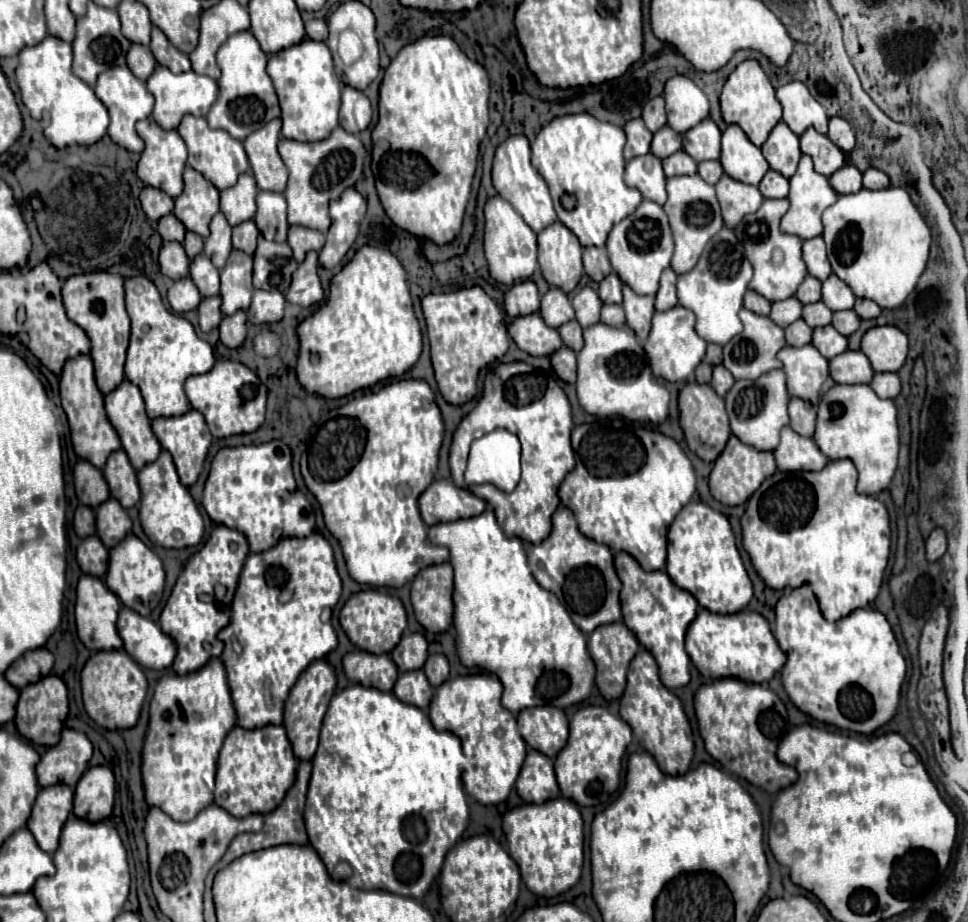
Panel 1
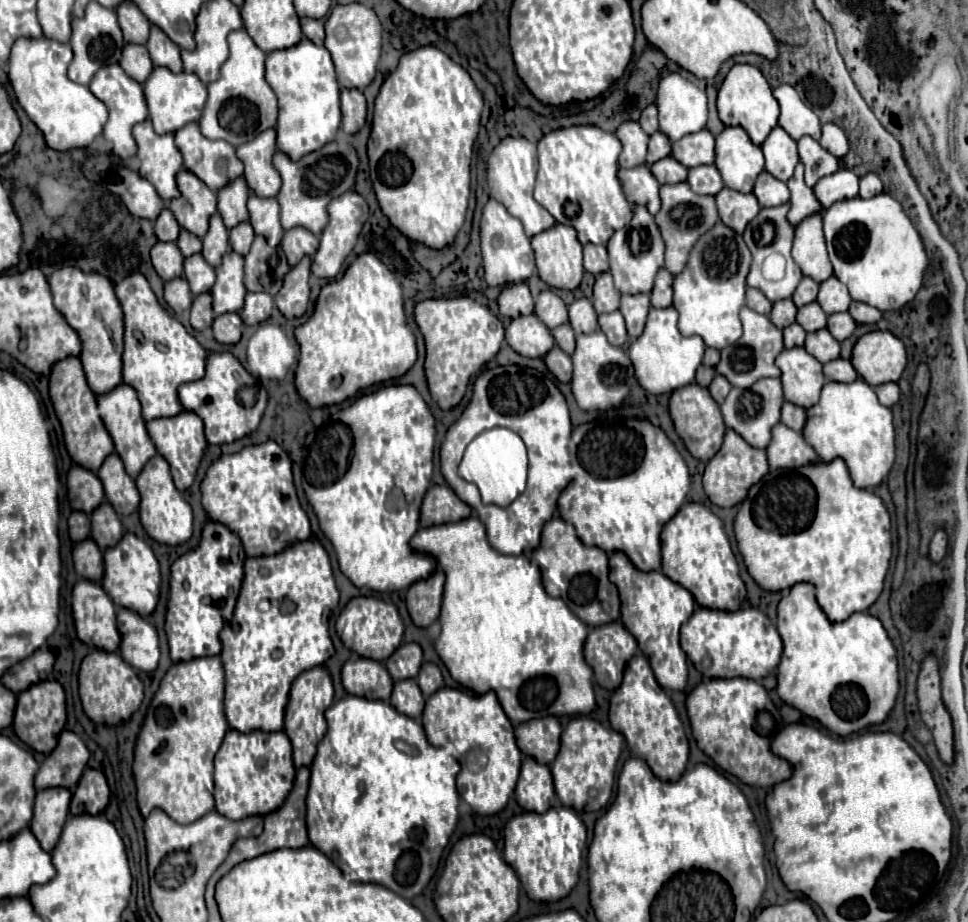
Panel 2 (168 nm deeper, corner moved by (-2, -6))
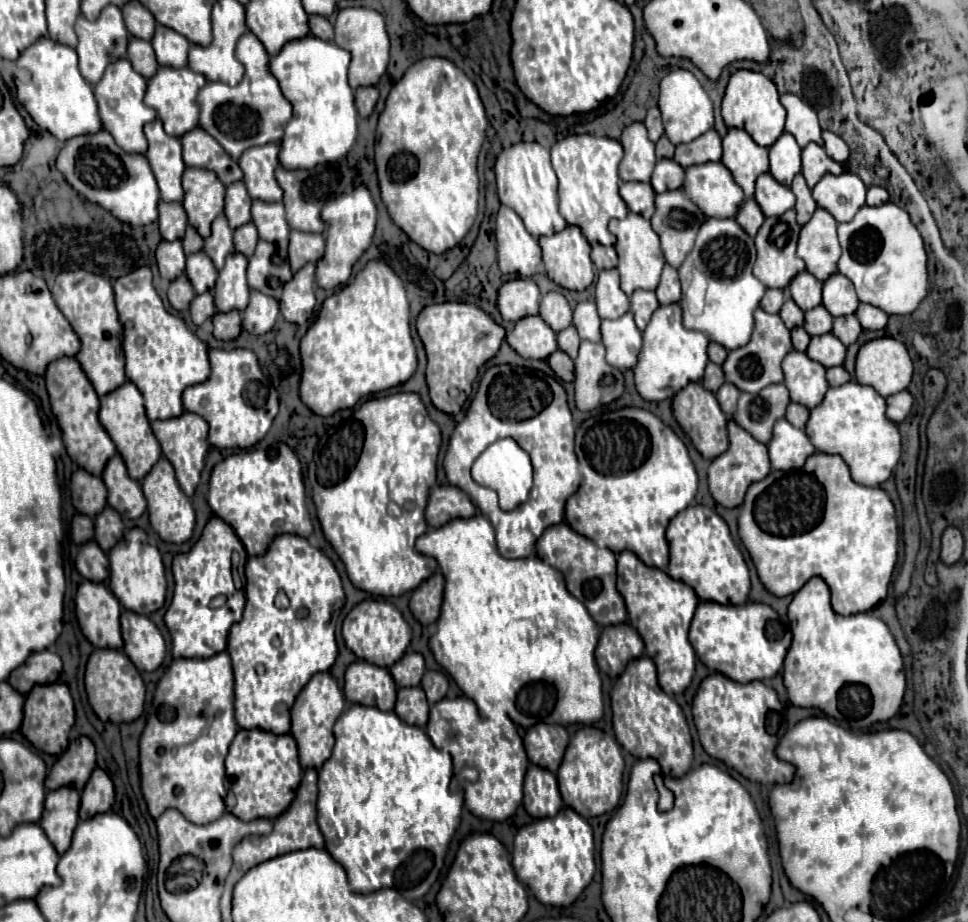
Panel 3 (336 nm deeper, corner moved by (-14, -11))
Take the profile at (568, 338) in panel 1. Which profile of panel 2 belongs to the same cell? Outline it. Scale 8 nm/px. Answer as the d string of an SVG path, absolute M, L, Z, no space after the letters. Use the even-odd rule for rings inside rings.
M569 323L557 327L557 329L553 331L553 337L555 337L555 343L557 343L567 355L573 355L573 351L575 351L575 331L573 331L573 327L571 327Z

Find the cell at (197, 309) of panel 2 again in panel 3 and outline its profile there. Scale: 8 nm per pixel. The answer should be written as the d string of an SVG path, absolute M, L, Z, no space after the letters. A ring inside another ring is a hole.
M203 292L203 294L197 294L189 306L189 312L191 312L191 320L201 326L205 320L209 320L213 314L215 314L215 304L213 304L213 296L211 292Z

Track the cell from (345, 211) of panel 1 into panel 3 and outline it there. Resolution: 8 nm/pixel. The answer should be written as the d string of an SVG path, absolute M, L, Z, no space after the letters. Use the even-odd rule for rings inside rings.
M359 184L353 192L329 200L321 210L321 218L327 224L325 256L317 262L315 280L321 288L335 288L335 286L345 284L349 280L353 264L369 248L369 244L373 240L373 232L375 232L377 208L375 208L375 202L373 202L367 186Z

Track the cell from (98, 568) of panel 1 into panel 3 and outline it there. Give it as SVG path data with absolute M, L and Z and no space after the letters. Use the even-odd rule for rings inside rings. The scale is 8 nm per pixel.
M93 540L83 544L81 552L77 554L75 566L79 570L79 574L91 582L105 582L109 576L109 568L107 568L107 554L99 548L99 544L95 544Z

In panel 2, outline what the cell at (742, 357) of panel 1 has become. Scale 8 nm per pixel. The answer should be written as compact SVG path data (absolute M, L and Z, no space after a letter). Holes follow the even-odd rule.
M743 307L741 309L741 323L743 323L743 337L733 347L721 349L721 361L715 369L723 377L727 377L733 387L747 389L763 377L779 377L781 375L779 367L775 365L775 357L785 347L783 347L783 333L769 321L769 317L759 315L759 313L751 311L749 307Z

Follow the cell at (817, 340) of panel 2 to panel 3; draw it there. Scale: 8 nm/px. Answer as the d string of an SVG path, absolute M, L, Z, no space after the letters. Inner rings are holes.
M829 332L823 336L813 336L805 354L813 360L823 364L825 368L841 366L845 360L845 346Z

